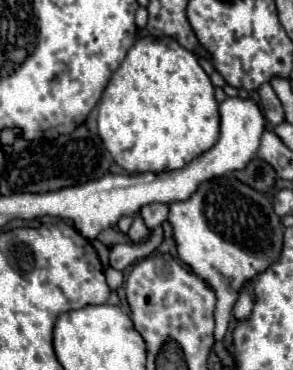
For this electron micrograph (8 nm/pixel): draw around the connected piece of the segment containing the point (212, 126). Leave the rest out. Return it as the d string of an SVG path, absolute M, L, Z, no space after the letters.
M140 38L126 54L98 102L98 134L114 162L130 172L170 172L210 150L218 140L218 104L196 56L174 38Z

